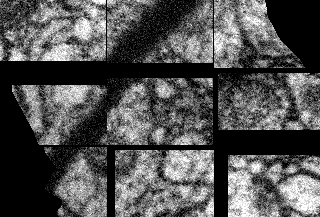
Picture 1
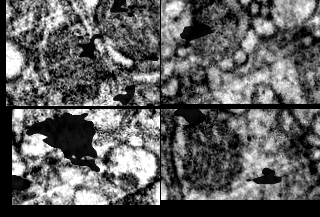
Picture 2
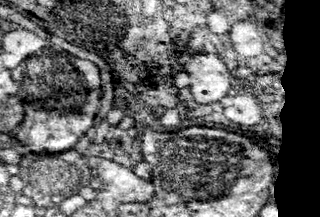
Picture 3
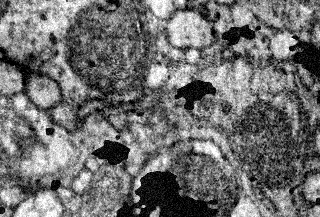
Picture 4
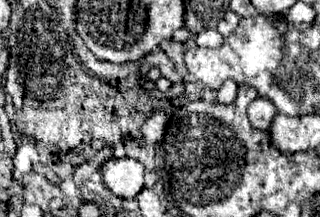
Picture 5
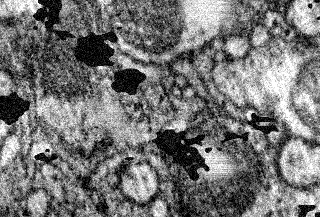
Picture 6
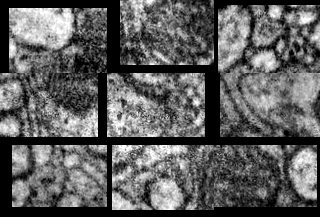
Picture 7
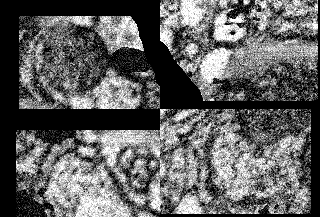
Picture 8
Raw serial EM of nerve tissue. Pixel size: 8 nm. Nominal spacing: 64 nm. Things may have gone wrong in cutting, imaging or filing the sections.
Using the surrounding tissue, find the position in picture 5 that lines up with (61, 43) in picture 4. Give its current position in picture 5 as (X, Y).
(245, 164)

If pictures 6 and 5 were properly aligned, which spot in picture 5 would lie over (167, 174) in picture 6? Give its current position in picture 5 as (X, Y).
(157, 167)

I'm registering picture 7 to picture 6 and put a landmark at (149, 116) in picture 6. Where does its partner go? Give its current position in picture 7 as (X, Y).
(157, 127)

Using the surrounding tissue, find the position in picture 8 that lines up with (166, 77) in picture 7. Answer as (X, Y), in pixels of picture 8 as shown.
(34, 92)

